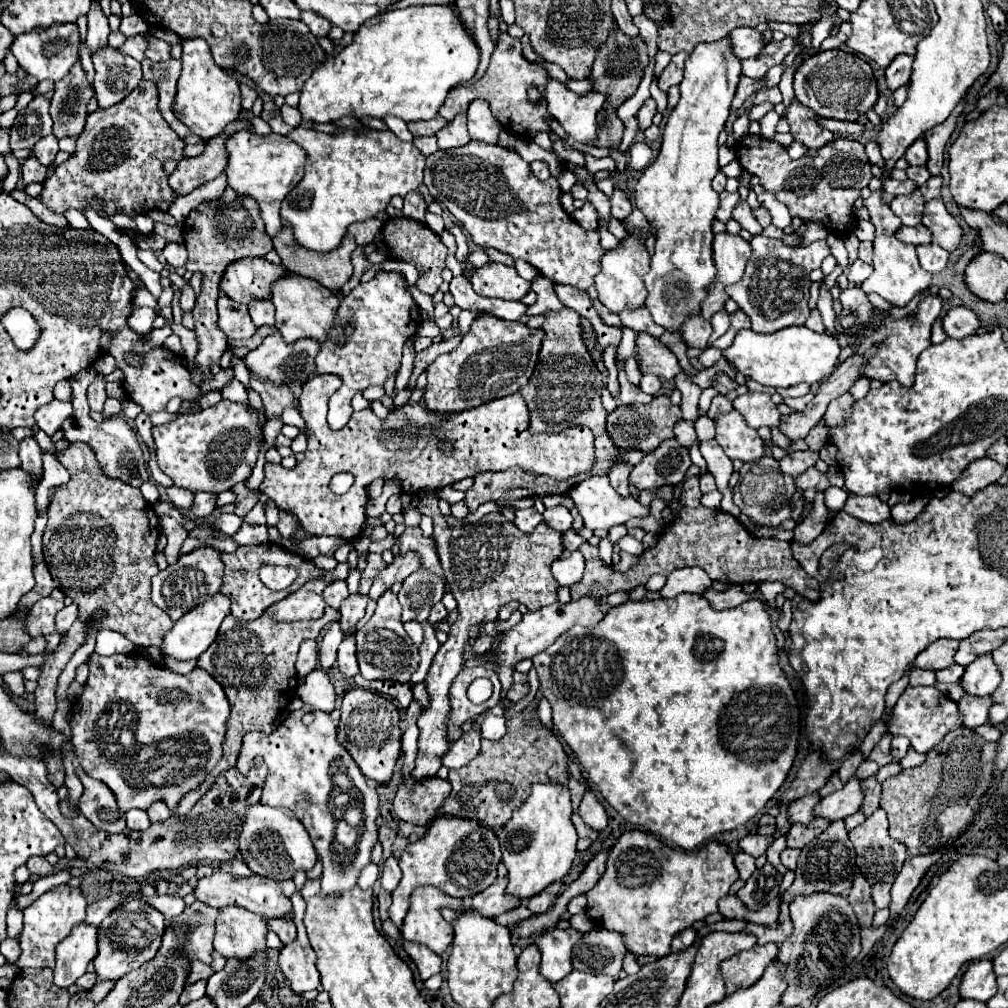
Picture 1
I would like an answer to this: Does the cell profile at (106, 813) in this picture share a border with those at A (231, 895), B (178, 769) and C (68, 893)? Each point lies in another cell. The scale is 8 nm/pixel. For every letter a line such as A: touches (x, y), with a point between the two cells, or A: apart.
A: apart
B: touches (104, 784)
C: apart

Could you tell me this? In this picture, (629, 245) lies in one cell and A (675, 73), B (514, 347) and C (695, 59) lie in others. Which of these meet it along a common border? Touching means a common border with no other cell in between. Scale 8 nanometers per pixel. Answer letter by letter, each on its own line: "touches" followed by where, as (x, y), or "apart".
A: apart
B: apart
C: touches (644, 283)

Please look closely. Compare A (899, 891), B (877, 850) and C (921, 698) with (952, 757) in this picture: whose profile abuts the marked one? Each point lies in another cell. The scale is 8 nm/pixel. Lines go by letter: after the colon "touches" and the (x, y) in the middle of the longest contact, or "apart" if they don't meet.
A: touches (926, 854)
B: touches (890, 835)
C: touches (944, 736)

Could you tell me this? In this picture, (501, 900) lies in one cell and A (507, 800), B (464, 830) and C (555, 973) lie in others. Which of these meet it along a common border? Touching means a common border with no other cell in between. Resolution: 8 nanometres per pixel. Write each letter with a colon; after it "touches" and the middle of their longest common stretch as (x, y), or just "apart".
A: apart
B: touches (486, 887)
C: apart

